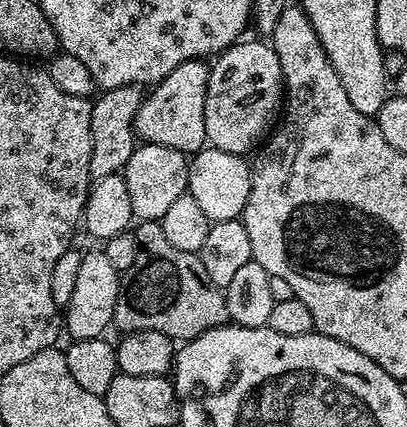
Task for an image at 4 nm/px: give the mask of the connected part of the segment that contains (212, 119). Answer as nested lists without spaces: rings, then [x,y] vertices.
[[[246,41],[236,42],[215,59],[205,93],[207,143],[217,150],[243,156],[265,139],[274,110],[277,106],[279,109],[284,94],[282,69],[273,45]]]

